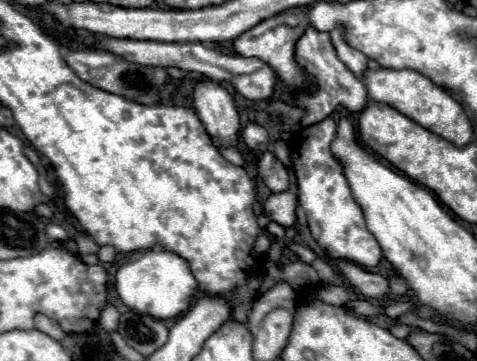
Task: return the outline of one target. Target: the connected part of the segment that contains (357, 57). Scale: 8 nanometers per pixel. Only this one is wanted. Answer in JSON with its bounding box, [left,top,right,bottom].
[330,30,368,80]

